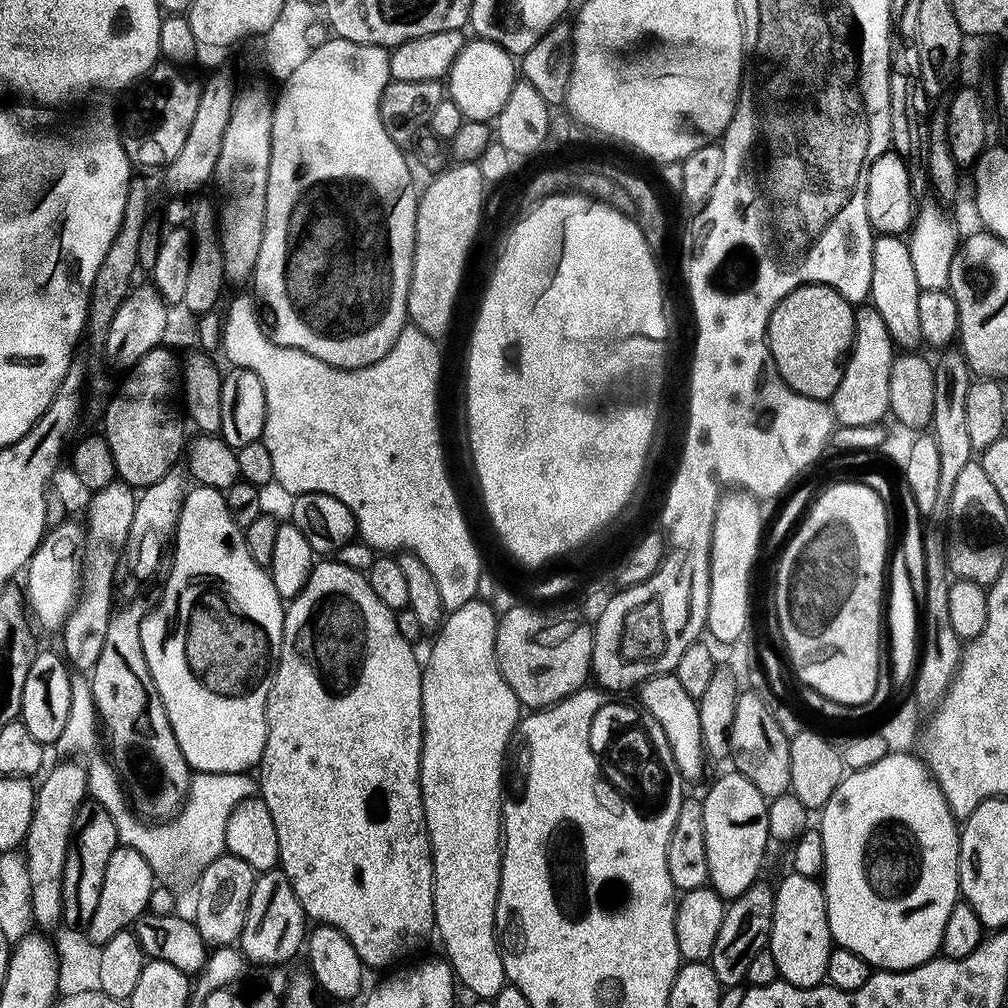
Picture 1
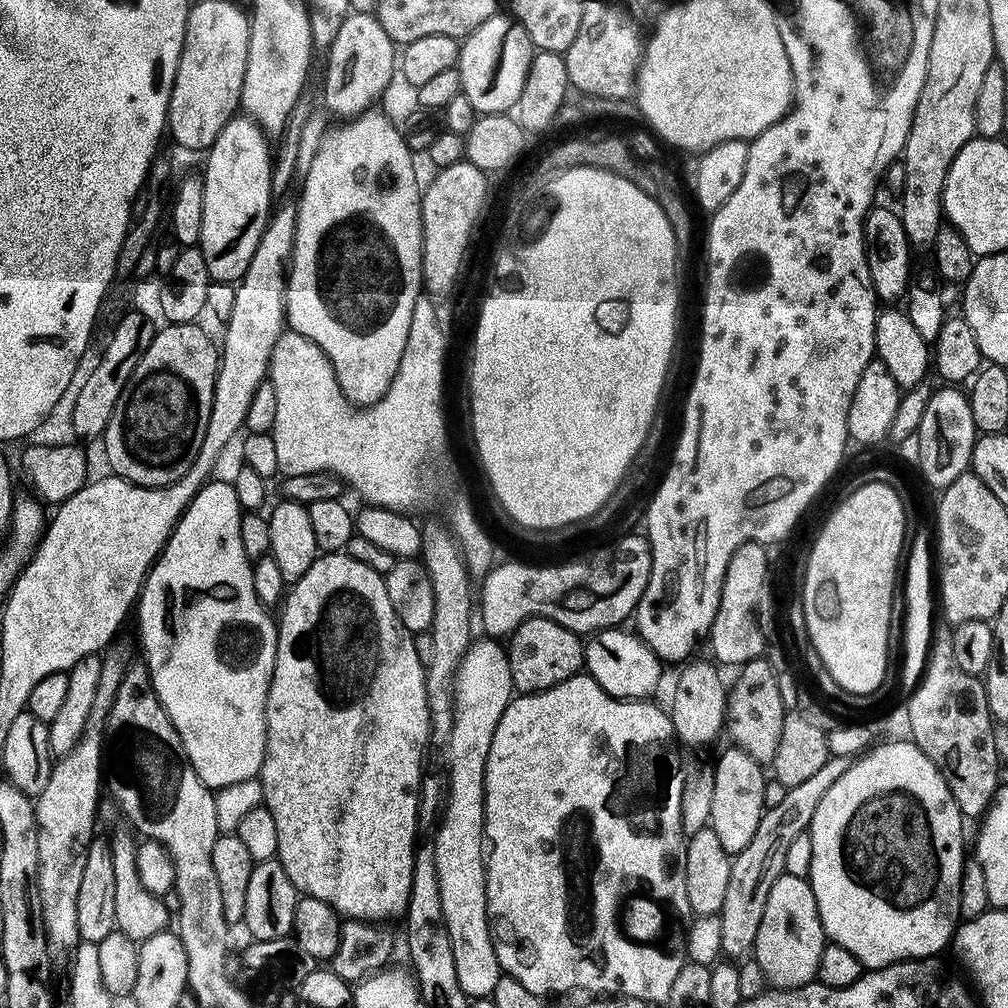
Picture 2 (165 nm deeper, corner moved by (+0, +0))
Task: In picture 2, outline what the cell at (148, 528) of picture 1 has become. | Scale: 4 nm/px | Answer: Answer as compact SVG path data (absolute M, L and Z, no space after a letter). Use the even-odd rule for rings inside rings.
M117 634L100 656L102 671L98 677L98 690L94 693L94 703L91 704L90 714L86 718L86 726L74 747L63 753L53 763L50 782L46 782L46 790L42 790L42 794L34 800L38 840L37 888L38 896L41 898L41 921L44 923L45 938L48 940L50 961L57 965L69 963L82 943L78 934L78 890L82 886L82 873L86 870L88 847L94 839L92 827L96 824L96 807L100 804L100 788L102 792L108 715L114 706L114 698L118 695L118 686L122 686L122 678L126 678L126 670L134 663L133 637L131 640L130 637L124 635Z

